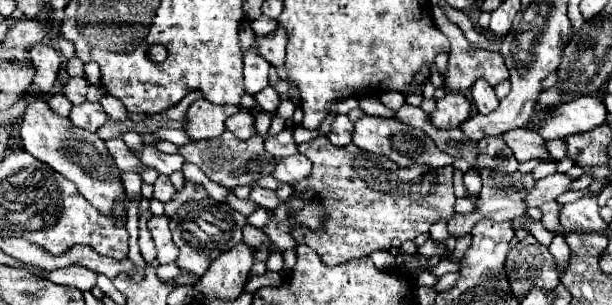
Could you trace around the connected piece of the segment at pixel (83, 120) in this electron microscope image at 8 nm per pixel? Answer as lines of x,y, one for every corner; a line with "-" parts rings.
82,102
82,104
74,104
70,110
70,120
72,124
76,124
78,128
90,130
94,132
94,116
106,116
106,112
102,110
102,106
96,102

